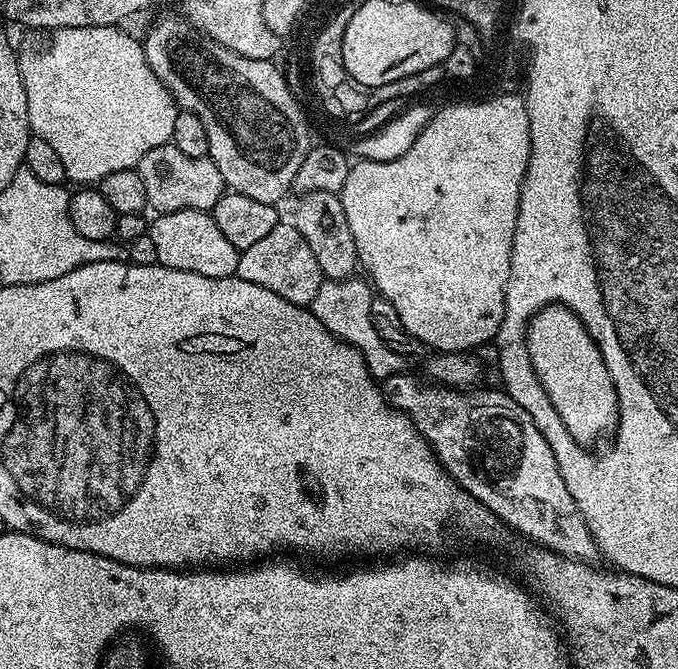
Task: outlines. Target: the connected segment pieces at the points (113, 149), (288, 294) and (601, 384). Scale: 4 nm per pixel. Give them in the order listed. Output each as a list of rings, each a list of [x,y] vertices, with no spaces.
[[[110,24],[58,28],[49,35],[52,37],[44,49],[28,48],[19,53],[31,131],[58,150],[58,158],[62,158],[62,166],[66,166],[66,177],[76,186],[96,186],[106,174],[114,174],[114,170],[135,168],[142,154],[154,150],[154,146],[169,143],[174,134],[176,99],[166,90],[158,74],[154,74],[150,62],[146,62],[143,43],[122,29]]]
[[[291,222],[276,224],[270,234],[242,252],[238,258],[236,275],[246,282],[254,282],[254,286],[266,286],[266,290],[286,298],[286,302],[301,306],[311,306],[314,294],[318,294],[320,285],[326,279],[320,272],[318,258],[314,258],[314,250],[310,250],[306,238],[298,234],[295,224]]]
[[[548,304],[528,321],[528,353],[550,398],[554,410],[562,418],[566,430],[582,445],[592,446],[595,440],[608,437],[619,423],[616,387],[609,368],[594,338],[565,304]]]

